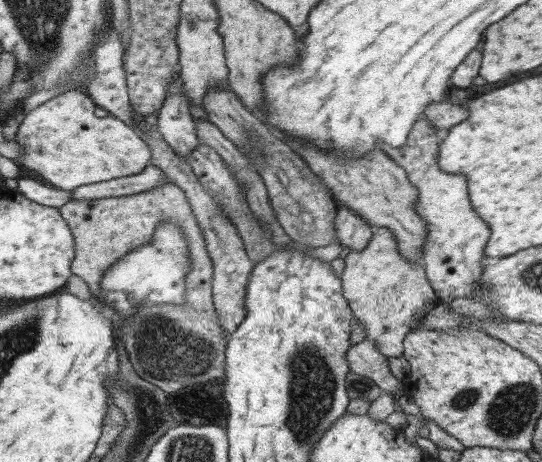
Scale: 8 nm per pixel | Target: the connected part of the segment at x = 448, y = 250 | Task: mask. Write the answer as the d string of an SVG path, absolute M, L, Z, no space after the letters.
M424 115L411 126L404 146L392 148L379 142L381 150L405 170L407 179L416 187L415 211L425 222L427 235L422 245L421 265L425 277L433 288L436 299L448 306L454 297L479 297L480 266L484 246L488 242L489 228L472 212L466 196L466 180L458 174L442 172L437 165L438 136Z

